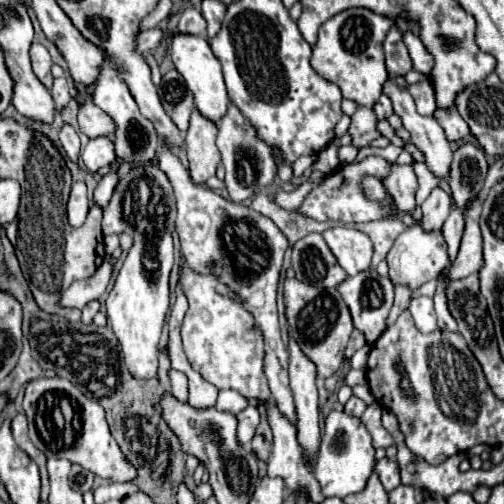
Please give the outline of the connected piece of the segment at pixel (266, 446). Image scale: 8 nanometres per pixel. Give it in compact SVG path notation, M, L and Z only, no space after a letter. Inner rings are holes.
M255 436L251 440L251 446L253 446L253 452L257 454L259 460L267 460L269 458L269 452L271 452L271 444L263 438L263 436Z

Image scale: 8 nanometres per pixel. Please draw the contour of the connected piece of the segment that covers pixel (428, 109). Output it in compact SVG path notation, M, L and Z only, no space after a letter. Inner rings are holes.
M429 80L417 82L417 84L409 86L409 92L417 104L417 112L423 116L433 116L437 106L435 106L435 92L433 92L431 82Z

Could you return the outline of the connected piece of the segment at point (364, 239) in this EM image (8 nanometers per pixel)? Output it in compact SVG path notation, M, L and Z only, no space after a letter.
M335 226L321 234L337 258L339 266L349 274L355 276L357 272L369 270L373 244L367 234L351 228L351 226Z

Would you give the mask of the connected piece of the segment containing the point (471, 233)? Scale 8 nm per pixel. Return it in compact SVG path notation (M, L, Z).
M473 202L473 206L467 210L467 222L465 222L465 232L463 232L463 240L461 240L457 260L453 260L453 264L449 264L447 270L443 270L443 272L449 272L449 280L459 280L459 278L477 274L481 270L481 264L483 264L483 240L481 240L481 230L479 230L479 216L481 216L481 204Z

